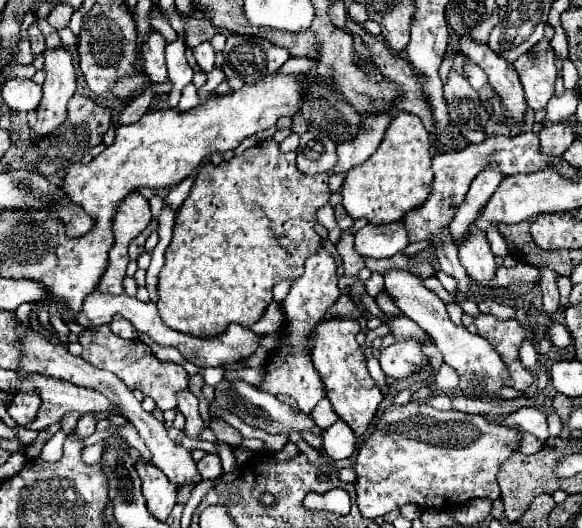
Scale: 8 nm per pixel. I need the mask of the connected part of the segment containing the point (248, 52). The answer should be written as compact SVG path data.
M240 34L228 36L222 54L224 74L244 82L256 82L268 74L274 74L290 58L288 50L270 44L266 38Z

